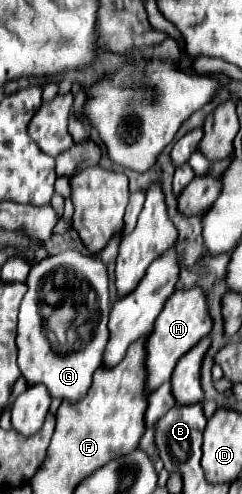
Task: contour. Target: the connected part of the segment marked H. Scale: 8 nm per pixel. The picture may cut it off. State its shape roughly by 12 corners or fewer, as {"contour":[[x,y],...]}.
{"contour":[[176,290],[146,338],[146,392],[210,332],[206,294]]}

